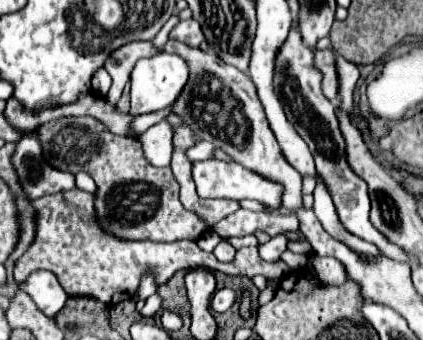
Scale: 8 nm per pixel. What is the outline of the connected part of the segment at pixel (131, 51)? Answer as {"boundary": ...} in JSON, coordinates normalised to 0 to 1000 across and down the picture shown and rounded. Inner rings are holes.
{"boundary":[[[305,124],[277,141],[272,153],[262,153],[262,165],[253,171],[253,188],[243,194],[267,224],[267,253],[253,276],[253,294],[262,306],[281,300],[286,271],[296,259],[296,241],[305,235],[305,218],[319,182],[338,165],[362,165],[362,159],[371,159],[371,147],[362,141],[357,124]],[[319,153],[324,153],[324,171],[319,171]]]}

